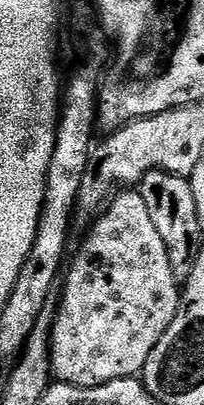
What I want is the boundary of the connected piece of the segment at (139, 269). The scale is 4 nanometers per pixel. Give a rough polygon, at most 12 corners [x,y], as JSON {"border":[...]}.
{"border":[[139,190],[117,191],[62,279],[52,374],[139,376],[182,306]]}

